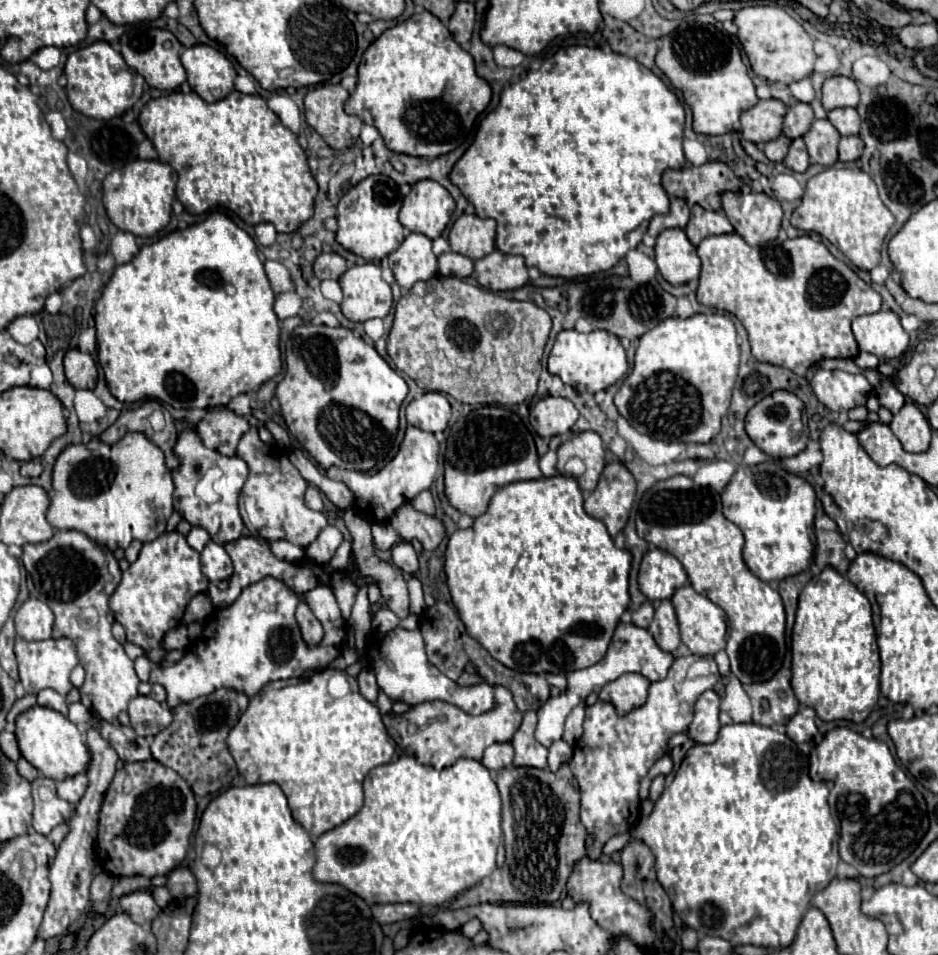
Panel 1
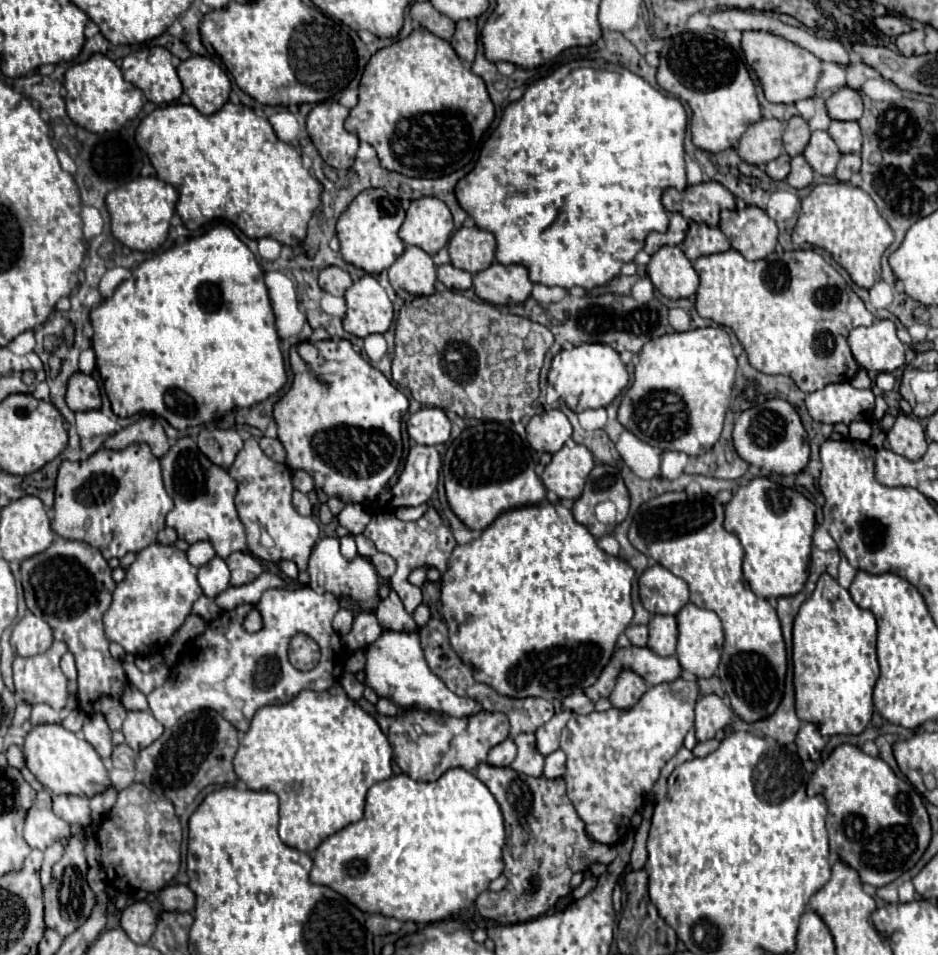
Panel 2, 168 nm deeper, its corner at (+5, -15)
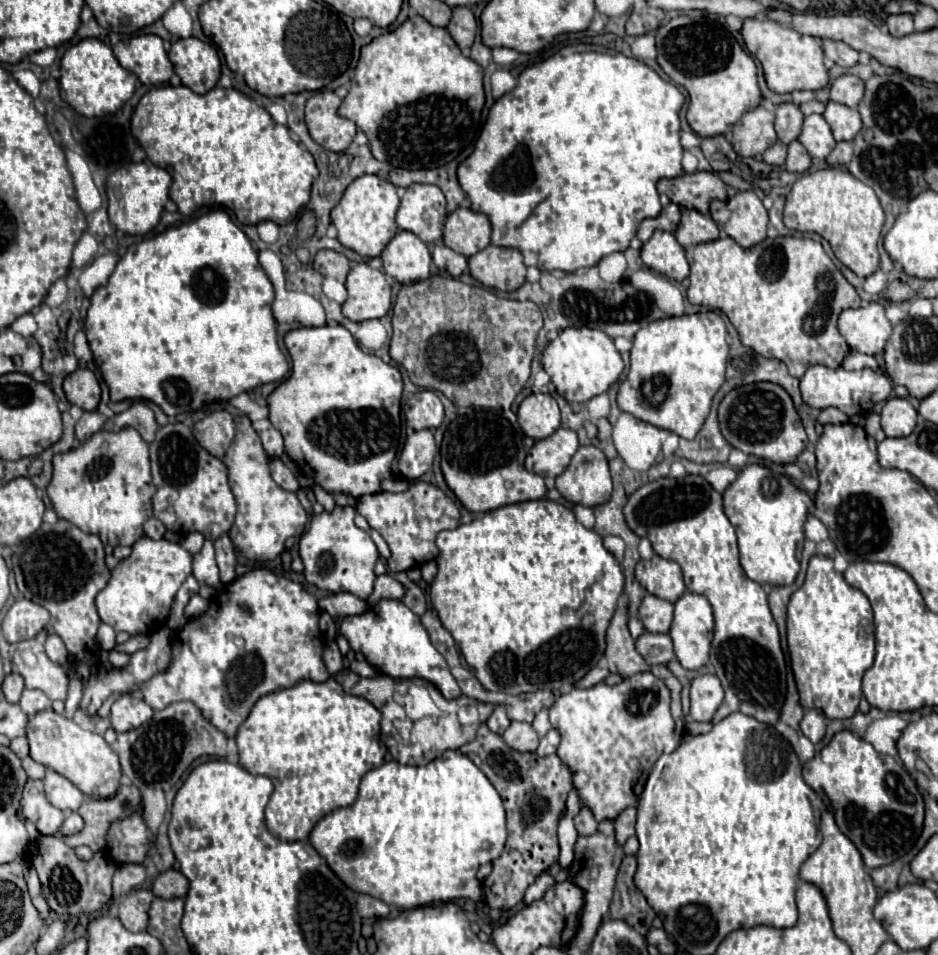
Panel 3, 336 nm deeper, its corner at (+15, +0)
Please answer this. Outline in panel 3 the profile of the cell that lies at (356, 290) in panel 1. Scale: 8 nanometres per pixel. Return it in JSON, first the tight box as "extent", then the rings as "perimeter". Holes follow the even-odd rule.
{"extent":[342,260,392,322],"perimeter":[[[382,260],[380,264],[375,264],[374,262],[362,261],[355,263],[352,266],[352,272],[348,274],[348,280],[346,280],[346,288],[348,288],[348,300],[342,304],[342,314],[346,318],[350,318],[352,322],[364,322],[364,320],[372,320],[372,318],[382,318],[388,314],[388,310],[392,308],[392,288],[390,284],[386,282],[386,274],[383,270],[378,268],[378,265],[382,265]]]}

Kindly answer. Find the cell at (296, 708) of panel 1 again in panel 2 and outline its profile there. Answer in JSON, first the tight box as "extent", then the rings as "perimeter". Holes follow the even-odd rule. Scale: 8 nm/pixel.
{"extent":[234,683,392,853],"perimeter":[[[334,683],[326,691],[300,691],[290,703],[260,707],[250,729],[240,737],[234,773],[248,789],[272,791],[280,797],[280,839],[288,847],[312,853],[326,837],[362,819],[364,797],[370,785],[392,775],[392,751],[376,719],[348,699],[340,683]]]}

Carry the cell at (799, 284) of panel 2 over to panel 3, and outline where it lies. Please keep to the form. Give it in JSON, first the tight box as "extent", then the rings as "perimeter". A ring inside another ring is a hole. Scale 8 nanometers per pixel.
{"extent":[686,236,860,378],"perimeter":[[[724,236],[688,248],[686,258],[690,264],[688,300],[692,304],[722,310],[738,330],[744,346],[766,358],[782,360],[792,372],[792,376],[802,378],[804,372],[816,364],[838,368],[850,352],[850,346],[838,332],[836,322],[842,310],[860,308],[860,296],[856,294],[854,286],[842,276],[842,272],[834,266],[820,242],[810,238],[778,236],[774,240],[766,238],[764,242],[744,250],[732,238]]]}

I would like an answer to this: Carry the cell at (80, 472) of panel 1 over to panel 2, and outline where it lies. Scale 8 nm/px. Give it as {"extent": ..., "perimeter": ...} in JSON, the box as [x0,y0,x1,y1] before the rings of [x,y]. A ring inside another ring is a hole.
{"extent":[52,443,174,559],"perimeter":[[[134,443],[122,451],[98,449],[86,461],[62,461],[56,479],[52,531],[64,539],[84,541],[100,549],[106,559],[122,559],[126,553],[138,553],[156,541],[156,535],[166,525],[164,519],[172,507],[174,501],[162,485],[160,461],[152,455],[150,447],[146,447],[144,443]]]}

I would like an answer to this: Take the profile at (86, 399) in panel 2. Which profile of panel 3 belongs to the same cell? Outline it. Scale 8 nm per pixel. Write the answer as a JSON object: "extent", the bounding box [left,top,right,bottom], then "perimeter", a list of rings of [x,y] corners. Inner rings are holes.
{"extent":[64,368,100,410],"perimeter":[[[78,368],[64,380],[64,392],[70,404],[80,406],[82,410],[96,410],[100,404],[100,384],[92,370]]]}

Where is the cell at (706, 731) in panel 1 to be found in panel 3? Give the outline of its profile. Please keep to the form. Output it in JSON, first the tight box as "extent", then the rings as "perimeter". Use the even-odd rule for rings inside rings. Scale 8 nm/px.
{"extent":[690,674,724,722],"perimeter":[[[714,674],[696,676],[690,688],[690,718],[700,722],[712,720],[714,712],[722,704],[722,698],[724,690]]]}

